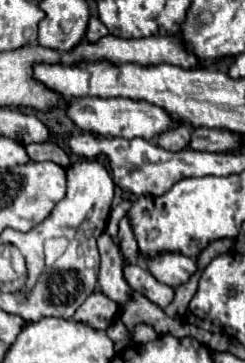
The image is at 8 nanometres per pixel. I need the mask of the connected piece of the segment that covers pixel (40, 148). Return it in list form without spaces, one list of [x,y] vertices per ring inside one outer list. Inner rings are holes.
[[[52,138],[46,140],[46,142],[34,142],[34,144],[26,144],[26,154],[36,160],[36,162],[42,162],[42,160],[52,160],[64,168],[70,166],[70,160],[68,160],[68,154],[62,146],[58,146]]]

